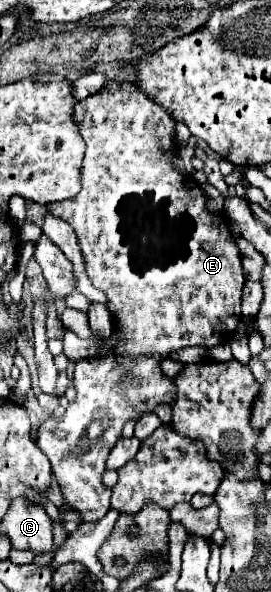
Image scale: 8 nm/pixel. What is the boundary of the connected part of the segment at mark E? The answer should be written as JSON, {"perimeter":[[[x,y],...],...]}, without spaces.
{"perimeter":[[[110,80],[104,90],[78,102],[74,110],[76,124],[88,146],[82,166],[82,190],[70,200],[48,204],[48,210],[74,228],[86,274],[108,298],[114,332],[100,344],[96,358],[76,362],[76,400],[68,406],[64,416],[50,416],[38,426],[36,446],[48,456],[68,506],[74,508],[84,522],[98,522],[110,510],[112,488],[102,482],[102,474],[110,450],[122,436],[124,424],[154,412],[158,406],[174,404],[176,388],[172,378],[162,376],[160,360],[164,360],[170,350],[230,342],[240,324],[240,294],[246,276],[226,220],[206,208],[200,184],[172,166],[172,158],[178,152],[172,140],[176,122],[164,108],[134,84],[122,82],[120,86],[116,80]]]}

